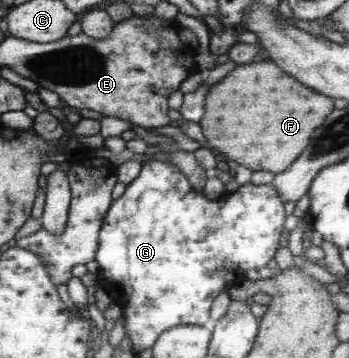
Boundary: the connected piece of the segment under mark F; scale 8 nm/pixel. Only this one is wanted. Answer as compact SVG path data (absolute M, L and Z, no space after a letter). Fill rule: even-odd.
M259 60L248 64L239 64L223 81L212 85L204 102L204 116L198 124L202 127L203 135L211 147L231 157L239 165L251 171L285 171L309 145L313 131L329 117L333 111L333 99L315 93L313 89L301 85L291 75L281 71L274 61Z

